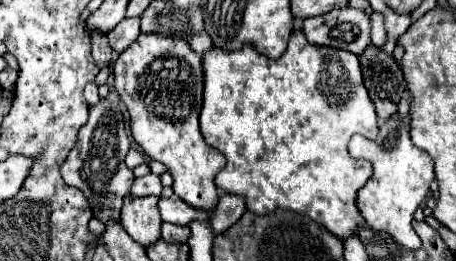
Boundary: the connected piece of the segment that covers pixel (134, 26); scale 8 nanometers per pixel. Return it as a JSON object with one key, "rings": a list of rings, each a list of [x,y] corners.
{"rings":[[[123,19],[121,23],[117,23],[117,27],[113,31],[109,31],[107,39],[115,53],[123,53],[133,43],[133,39],[137,39],[139,33],[141,33],[139,19]]]}

